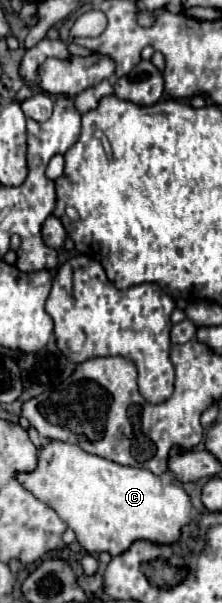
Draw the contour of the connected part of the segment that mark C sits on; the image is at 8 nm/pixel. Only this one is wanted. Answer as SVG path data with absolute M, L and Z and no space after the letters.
M47 442L43 450L39 450L39 466L35 472L19 476L19 482L33 492L41 502L51 506L59 518L77 534L79 544L91 552L109 552L111 556L119 556L131 548L135 540L149 540L153 544L175 544L181 538L181 528L191 524L193 520L193 504L189 494L173 482L165 482L161 476L147 472L145 468L133 468L115 464L107 458L93 456L83 452L77 444L67 442Z

